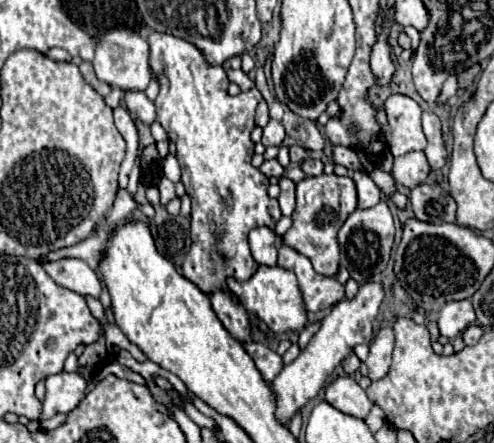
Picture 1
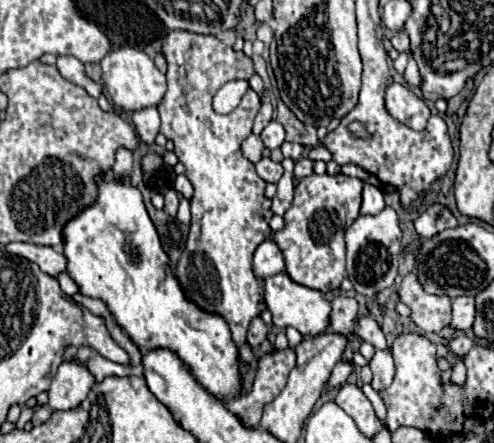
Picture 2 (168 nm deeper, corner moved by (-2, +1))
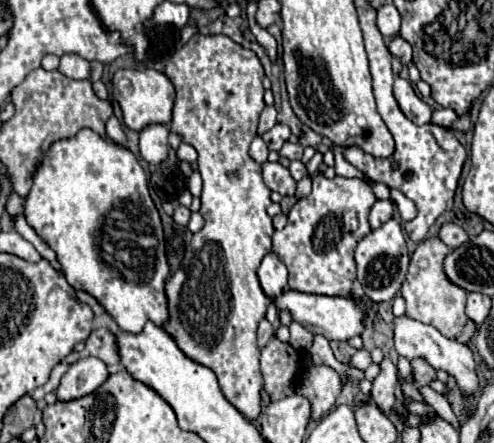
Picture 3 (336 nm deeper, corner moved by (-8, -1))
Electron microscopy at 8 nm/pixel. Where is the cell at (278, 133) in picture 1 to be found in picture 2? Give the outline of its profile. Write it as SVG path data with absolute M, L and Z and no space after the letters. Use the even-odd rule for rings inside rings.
M272 120L272 122L262 130L262 134L260 134L260 138L262 138L262 142L264 142L264 146L266 146L268 150L280 148L282 142L284 142L284 136L286 136L286 132L284 132L282 124L276 122L276 120Z

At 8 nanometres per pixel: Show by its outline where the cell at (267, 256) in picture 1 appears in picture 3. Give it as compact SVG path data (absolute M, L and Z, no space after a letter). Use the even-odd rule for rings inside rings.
M268 252L258 268L258 278L260 278L260 286L262 290L270 296L276 298L282 294L282 290L286 288L286 280L288 280L288 272L284 262L280 262L280 258L274 252Z

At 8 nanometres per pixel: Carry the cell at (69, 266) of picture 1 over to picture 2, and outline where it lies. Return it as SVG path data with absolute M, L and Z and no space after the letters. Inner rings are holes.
M10 242L4 246L6 252L22 256L30 262L36 262L42 272L56 276L58 272L66 270L66 258L62 256L60 250L50 248L50 246L38 246L38 244L26 244L26 242Z

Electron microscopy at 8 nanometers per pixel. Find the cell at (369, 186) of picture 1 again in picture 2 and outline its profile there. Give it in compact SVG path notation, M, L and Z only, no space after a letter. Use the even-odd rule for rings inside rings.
M364 184L364 200L362 200L362 214L378 214L382 212L384 208L384 194L380 188L376 186L370 186L370 184Z

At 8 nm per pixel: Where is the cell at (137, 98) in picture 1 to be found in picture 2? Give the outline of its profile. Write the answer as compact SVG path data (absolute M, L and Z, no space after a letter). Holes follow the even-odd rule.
M144 108L132 114L134 120L134 128L138 134L138 140L142 140L144 144L152 146L156 140L156 134L160 130L160 118L158 118L158 110L156 108Z

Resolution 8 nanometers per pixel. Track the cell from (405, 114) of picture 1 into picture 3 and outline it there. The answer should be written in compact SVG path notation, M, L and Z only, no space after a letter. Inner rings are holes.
M400 76L394 82L394 98L396 98L400 110L404 112L404 116L410 118L412 122L428 124L432 120L432 108L426 102L422 102L416 96L412 84Z

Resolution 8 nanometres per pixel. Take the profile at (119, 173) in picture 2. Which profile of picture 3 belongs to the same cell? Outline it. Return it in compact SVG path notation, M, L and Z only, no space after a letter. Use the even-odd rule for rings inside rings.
M112 116L108 120L108 126L106 126L106 134L112 142L120 144L120 146L126 146L126 136L124 136L124 130L122 130L122 124L116 120L116 116Z

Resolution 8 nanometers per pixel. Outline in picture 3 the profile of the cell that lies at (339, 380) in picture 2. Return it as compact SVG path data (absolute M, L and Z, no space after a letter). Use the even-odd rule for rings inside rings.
M312 366L304 370L304 376L298 376L296 388L312 402L312 420L320 420L336 404L342 392L342 378L334 368Z

